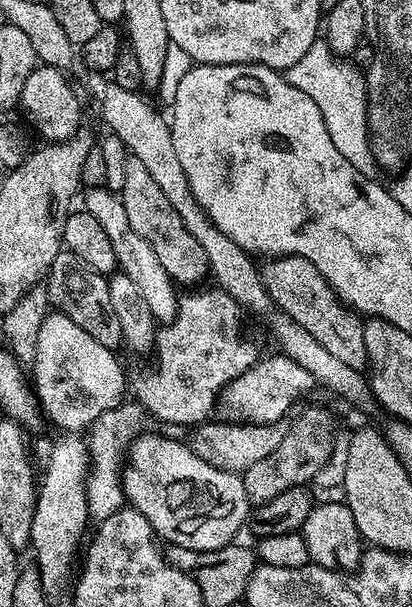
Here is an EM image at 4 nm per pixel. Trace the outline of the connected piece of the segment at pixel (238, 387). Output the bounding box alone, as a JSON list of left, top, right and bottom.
[218,354,314,426]

